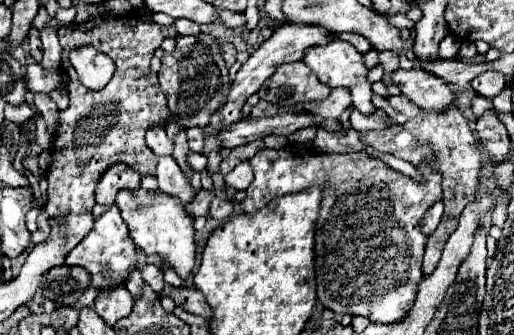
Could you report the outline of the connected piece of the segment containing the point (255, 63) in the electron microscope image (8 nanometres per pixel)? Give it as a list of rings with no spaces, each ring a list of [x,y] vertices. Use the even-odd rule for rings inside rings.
[[[286,24],[286,26],[282,26],[282,28],[276,28],[274,34],[272,34],[264,44],[260,44],[260,46],[252,52],[250,60],[238,70],[238,74],[236,74],[236,78],[234,78],[234,82],[232,82],[232,90],[230,90],[230,94],[226,96],[222,108],[212,114],[210,124],[208,124],[210,130],[204,134],[204,148],[202,148],[202,154],[208,158],[206,170],[208,170],[210,174],[218,172],[220,162],[222,162],[222,156],[220,156],[222,142],[216,138],[216,134],[218,134],[220,130],[224,130],[224,128],[228,128],[228,126],[232,126],[232,124],[236,124],[236,122],[242,120],[242,106],[244,106],[244,102],[246,102],[254,92],[258,92],[258,88],[264,84],[264,80],[270,78],[270,74],[274,72],[274,66],[280,66],[280,64],[284,64],[284,62],[302,60],[308,48],[312,48],[312,46],[324,46],[324,44],[328,44],[328,42],[334,40],[334,38],[336,38],[334,32],[330,32],[330,30],[326,30],[326,28],[322,28],[322,26],[316,26],[316,24]]]

